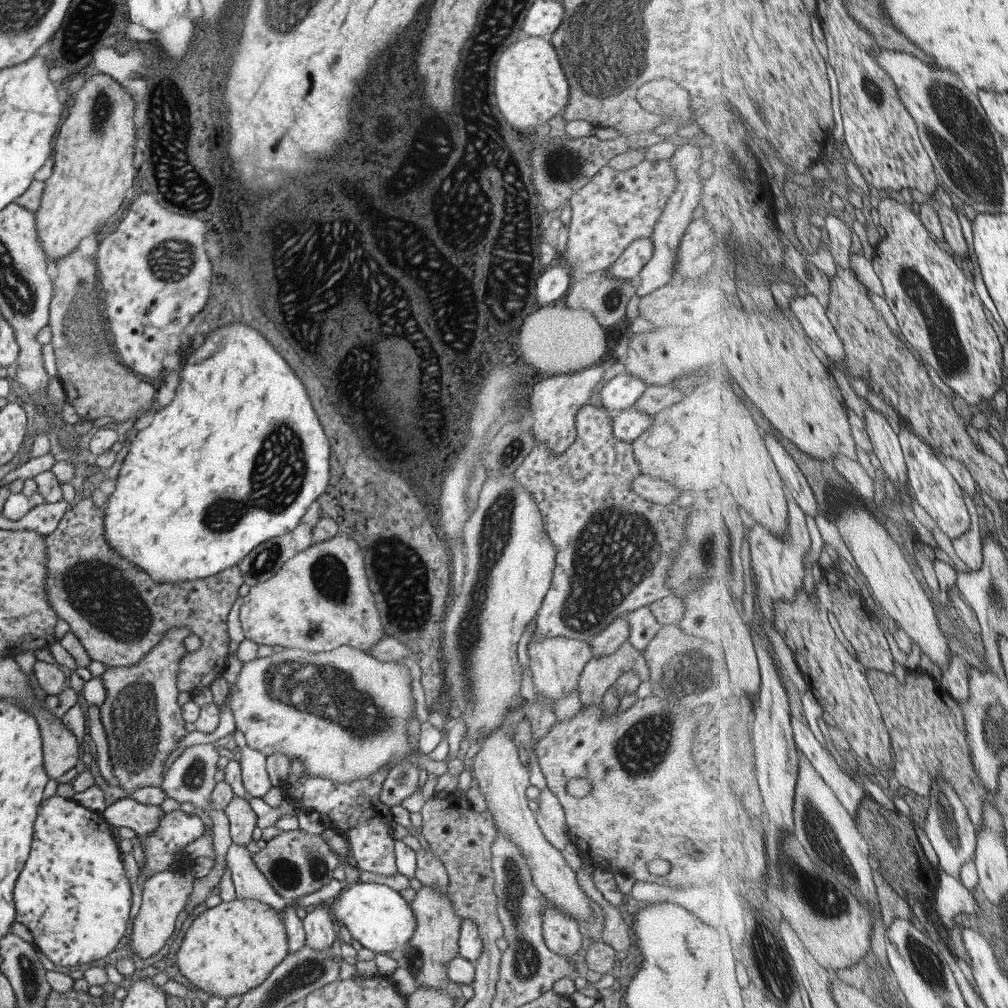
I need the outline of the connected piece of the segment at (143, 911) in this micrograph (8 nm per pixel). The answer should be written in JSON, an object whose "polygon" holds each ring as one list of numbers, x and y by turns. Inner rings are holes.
{"polygon":[[186,863,176,869,156,872,141,887,142,904,136,915,135,924,133,923,133,930,128,940,134,959,145,960,157,954,164,948,168,938,172,936,176,918,186,906,186,900,188,900,188,896,192,892,192,886,194,886,195,876,190,867,191,865]]}

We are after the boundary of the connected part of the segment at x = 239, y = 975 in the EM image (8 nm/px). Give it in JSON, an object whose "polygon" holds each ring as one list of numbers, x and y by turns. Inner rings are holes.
{"polygon":[[236,898,206,909,193,920,176,952,176,963,193,985,228,999,260,986,287,954,288,938,280,914,264,902]]}

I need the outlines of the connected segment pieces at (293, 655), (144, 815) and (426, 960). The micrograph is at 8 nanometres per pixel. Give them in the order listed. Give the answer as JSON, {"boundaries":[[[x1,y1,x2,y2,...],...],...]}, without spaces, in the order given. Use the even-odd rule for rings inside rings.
{"boundaries":[[[339,646,328,652,285,649,266,657,244,662,230,691,231,708,236,729,242,732,247,745,265,754,288,755,304,762,308,776,328,778,334,782,352,782,368,778,382,768,394,768,402,758,414,760,427,774,444,775,449,764,437,762,416,750,408,738,410,718,417,716,412,697,412,676,409,666,400,662,380,662,374,656,351,646]],[[124,796,106,807,103,817,111,826,132,828,140,838,148,838,158,830,164,814,160,807,140,804,134,798]],[[422,886,414,900,410,903,410,908,416,918,416,930,412,938,406,944,406,958,408,965,415,979,417,988,434,988,434,990,448,990,452,987,452,982,446,974,448,962,459,954,459,932,461,918,456,914,455,904,450,902,447,894,438,894,436,890]]]}

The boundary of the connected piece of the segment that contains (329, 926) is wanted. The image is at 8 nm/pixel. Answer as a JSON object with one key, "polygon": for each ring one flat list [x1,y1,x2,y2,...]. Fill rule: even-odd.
{"polygon":[[318,906,316,910,307,913,306,917,302,919,302,928,304,928,304,936,306,936,304,946,310,946,316,952,332,948,332,944,336,940,334,916,324,906]]}

